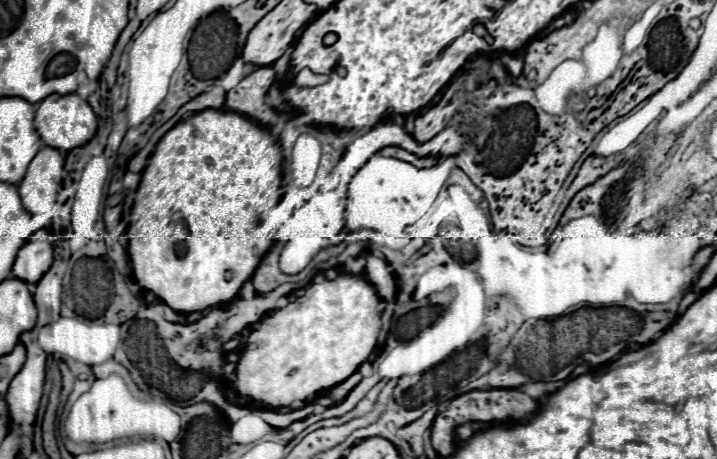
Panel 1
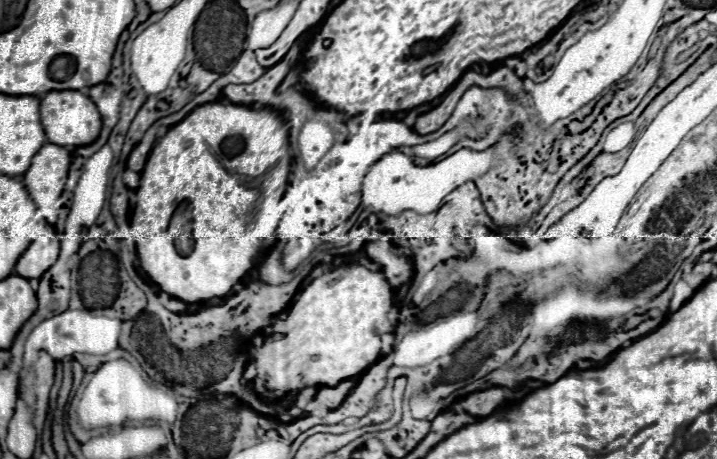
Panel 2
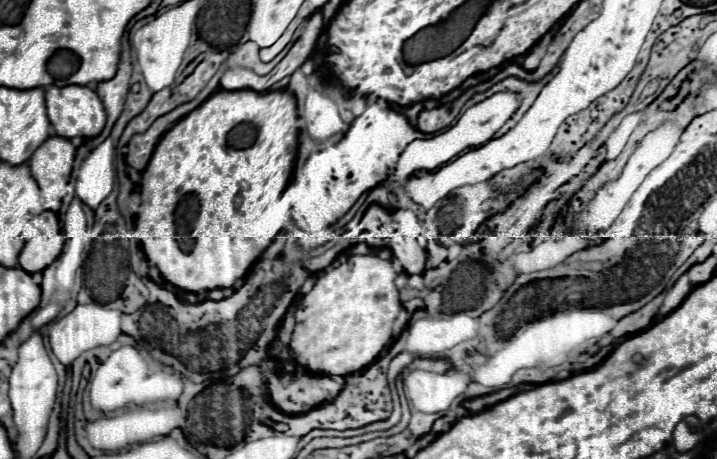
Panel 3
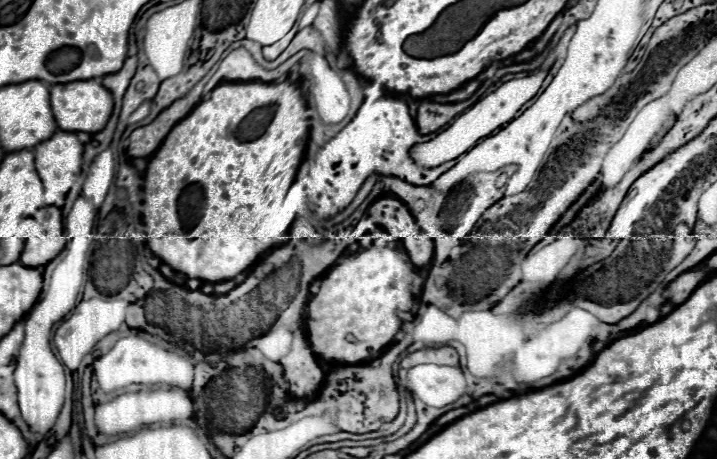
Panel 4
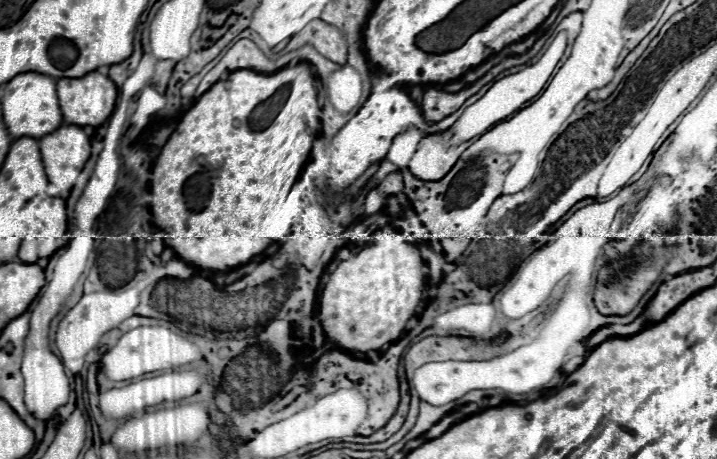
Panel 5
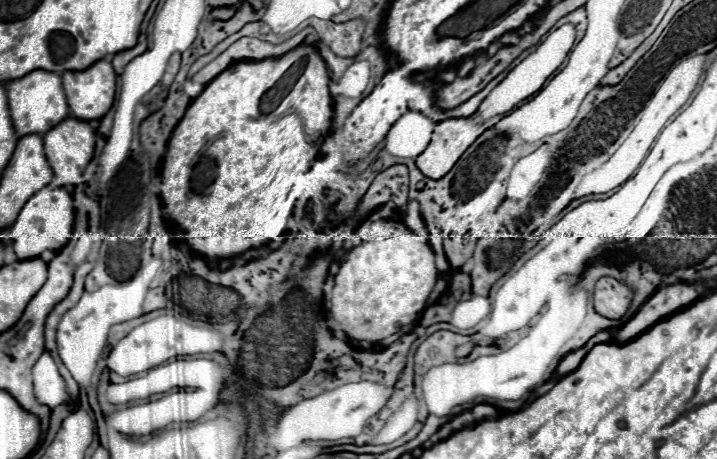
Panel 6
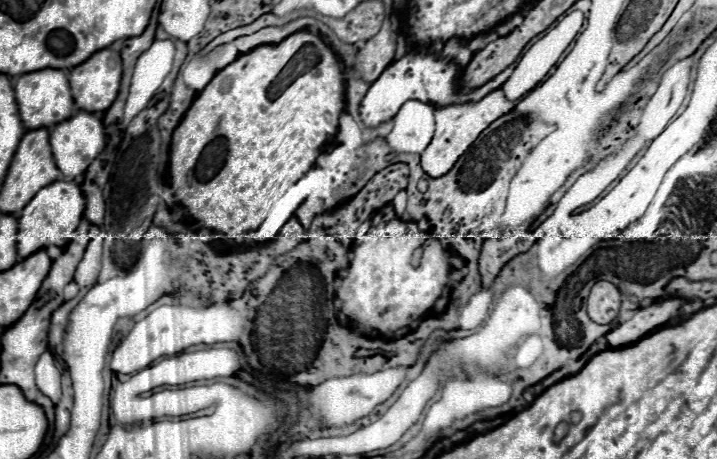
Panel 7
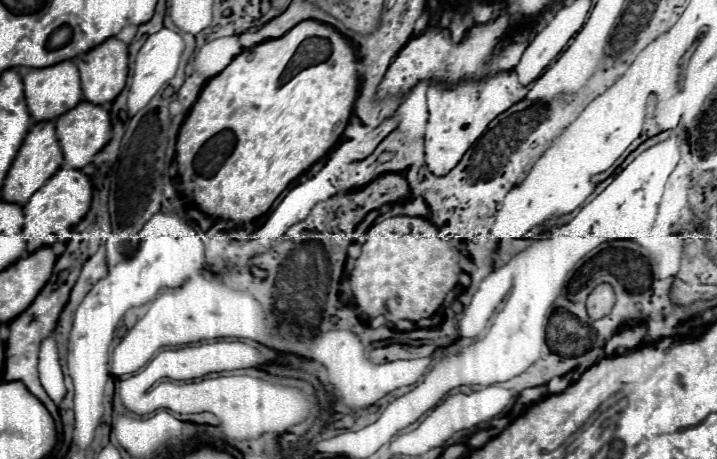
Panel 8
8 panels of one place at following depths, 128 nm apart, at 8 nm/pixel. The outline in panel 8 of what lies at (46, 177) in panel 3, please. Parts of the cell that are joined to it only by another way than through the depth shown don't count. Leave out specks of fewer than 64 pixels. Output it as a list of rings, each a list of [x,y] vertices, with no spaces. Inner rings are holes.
[[[80,102],[76,108],[70,112],[62,114],[56,118],[56,136],[64,154],[64,160],[70,168],[84,168],[92,162],[94,154],[98,154],[106,142],[110,140],[110,118],[108,110],[102,108],[100,104],[90,104],[90,102]]]

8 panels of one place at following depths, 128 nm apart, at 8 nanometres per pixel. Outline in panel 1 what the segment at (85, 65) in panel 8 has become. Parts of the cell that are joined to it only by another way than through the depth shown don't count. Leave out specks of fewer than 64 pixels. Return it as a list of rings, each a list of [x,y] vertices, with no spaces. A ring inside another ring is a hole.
[[[52,94],[44,98],[34,116],[34,128],[44,146],[56,146],[58,150],[72,150],[86,144],[96,134],[96,126],[96,114],[88,106],[88,102],[76,94]]]

